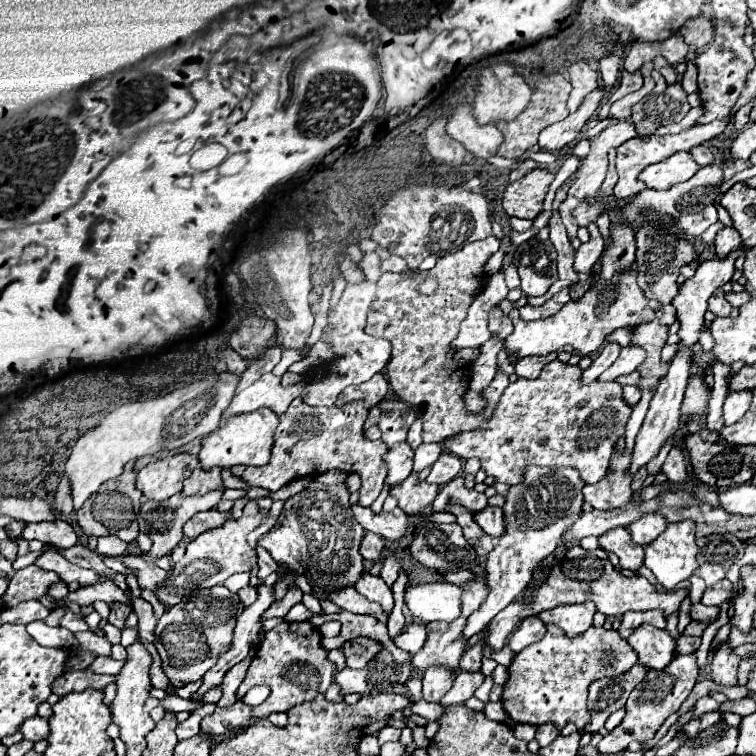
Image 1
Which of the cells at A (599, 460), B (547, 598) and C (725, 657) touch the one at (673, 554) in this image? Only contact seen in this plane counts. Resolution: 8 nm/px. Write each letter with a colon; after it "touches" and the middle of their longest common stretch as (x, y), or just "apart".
A: apart
B: touches (661, 586)
C: apart

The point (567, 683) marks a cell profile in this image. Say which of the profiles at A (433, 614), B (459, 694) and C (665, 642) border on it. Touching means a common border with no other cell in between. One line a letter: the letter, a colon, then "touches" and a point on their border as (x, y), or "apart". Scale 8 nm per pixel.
A: apart
B: apart
C: touches (632, 650)

